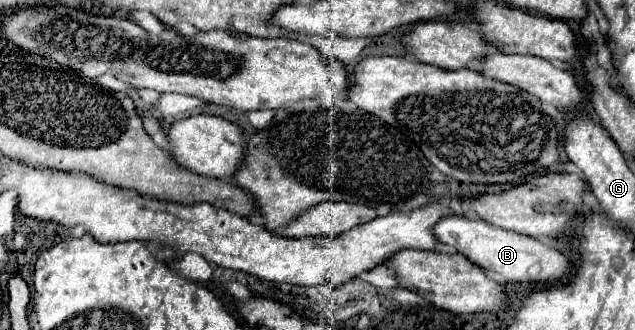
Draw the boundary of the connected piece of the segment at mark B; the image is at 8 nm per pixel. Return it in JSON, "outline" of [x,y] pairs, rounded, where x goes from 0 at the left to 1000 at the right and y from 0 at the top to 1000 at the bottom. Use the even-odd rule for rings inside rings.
{"outline":[[[710,648],[698,661],[685,685],[682,703],[698,739],[717,752],[723,770],[735,776],[745,800],[786,836],[795,855],[861,861],[861,855],[877,855],[899,824],[899,794],[880,758],[865,752],[843,721],[802,703],[802,697],[789,697],[783,685],[770,685],[767,673],[757,673],[757,667],[739,667],[732,655]]]}

